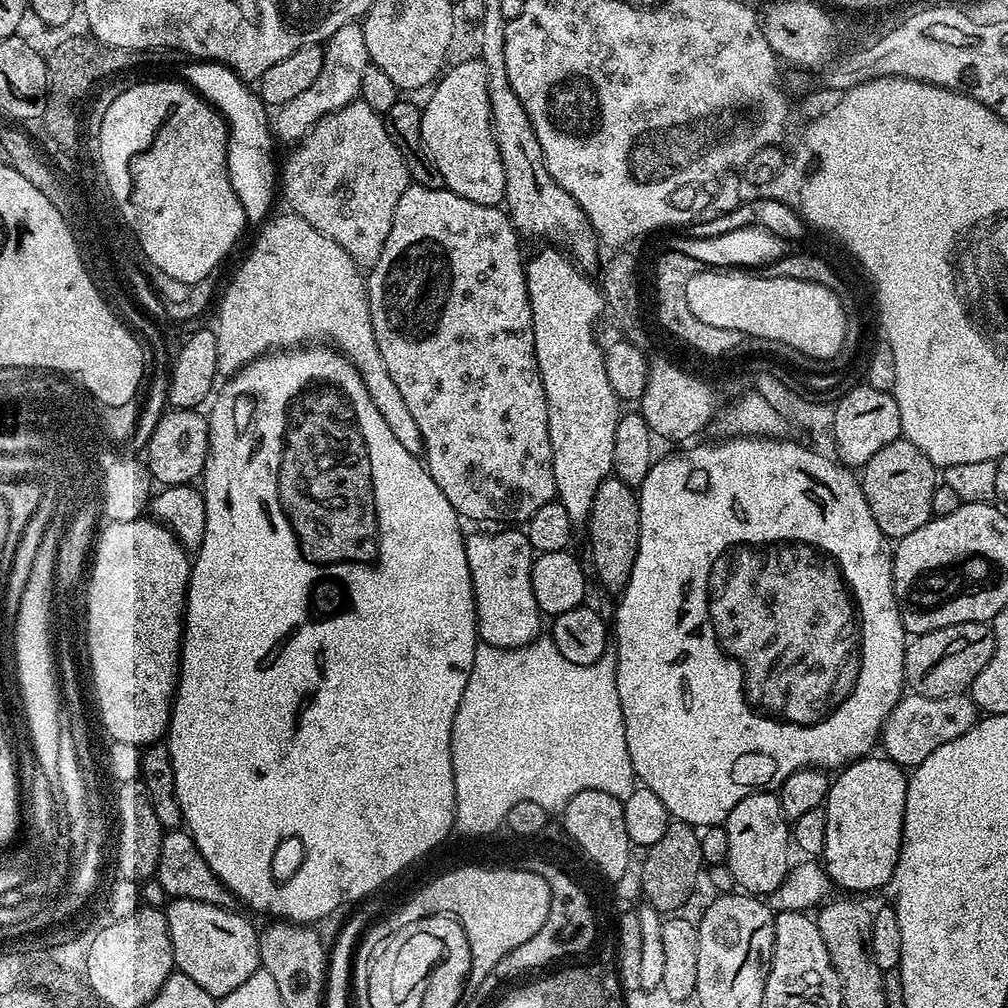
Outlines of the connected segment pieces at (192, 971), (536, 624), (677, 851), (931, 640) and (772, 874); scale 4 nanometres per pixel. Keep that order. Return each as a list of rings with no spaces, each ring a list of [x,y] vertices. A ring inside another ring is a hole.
[[[173,899],[167,905],[168,929],[170,930],[170,946],[175,971],[186,974],[186,978],[194,978],[206,994],[221,998],[250,978],[260,966],[260,932],[244,916],[231,912],[231,907],[219,904],[207,904],[197,900]]]
[[[476,532],[464,542],[476,599],[476,630],[483,643],[499,648],[521,648],[541,635],[542,613],[534,598],[534,553],[527,535],[520,532]]]
[[[673,819],[669,823],[666,834],[658,838],[643,853],[644,865],[640,868],[640,888],[649,905],[661,914],[676,914],[680,907],[692,896],[696,888],[696,879],[701,879],[702,846],[700,845],[700,832],[693,825],[683,824],[681,820]]]
[[[962,622],[939,628],[921,636],[913,636],[904,650],[904,678],[915,695],[926,698],[946,698],[967,693],[974,678],[990,662],[996,639],[988,622]]]
[[[754,790],[734,810],[730,810],[722,827],[730,845],[726,865],[737,889],[757,898],[776,894],[790,871],[790,821],[780,805],[779,795],[772,790]]]

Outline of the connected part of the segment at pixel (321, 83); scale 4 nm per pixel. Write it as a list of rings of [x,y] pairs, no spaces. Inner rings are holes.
[[[356,22],[338,26],[338,30],[334,30],[334,34],[323,45],[323,50],[322,70],[318,74],[318,79],[303,94],[298,94],[298,98],[293,98],[281,108],[275,109],[275,139],[285,140],[288,146],[299,142],[319,120],[326,118],[326,114],[346,106],[360,95],[362,74],[366,74],[370,66],[363,27]]]

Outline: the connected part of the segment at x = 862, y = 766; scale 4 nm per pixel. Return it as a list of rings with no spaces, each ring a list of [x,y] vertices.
[[[869,754],[835,773],[828,786],[828,799],[823,805],[826,814],[826,846],[822,867],[837,889],[845,888],[848,891],[845,893],[860,894],[856,892],[872,892],[883,884],[884,887],[891,885],[904,837],[907,789],[905,769],[883,754]]]

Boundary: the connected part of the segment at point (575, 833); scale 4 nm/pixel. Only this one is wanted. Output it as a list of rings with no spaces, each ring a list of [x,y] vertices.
[[[582,790],[582,794],[574,794],[570,802],[562,809],[564,816],[564,832],[580,840],[584,848],[596,857],[596,863],[604,868],[610,876],[629,875],[628,863],[632,860],[634,846],[626,834],[626,818],[624,817],[624,800],[614,794],[606,794],[602,790]]]

